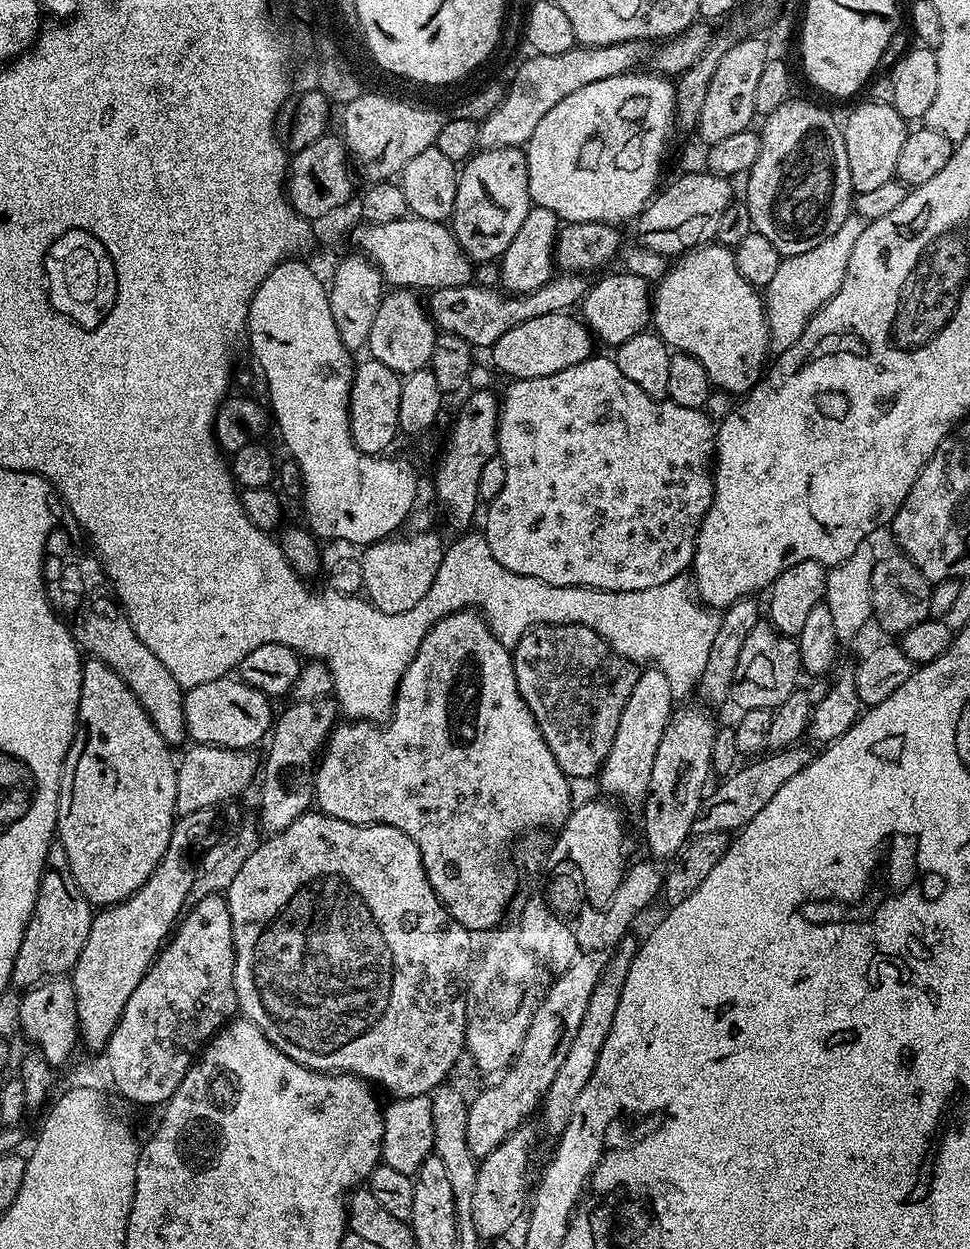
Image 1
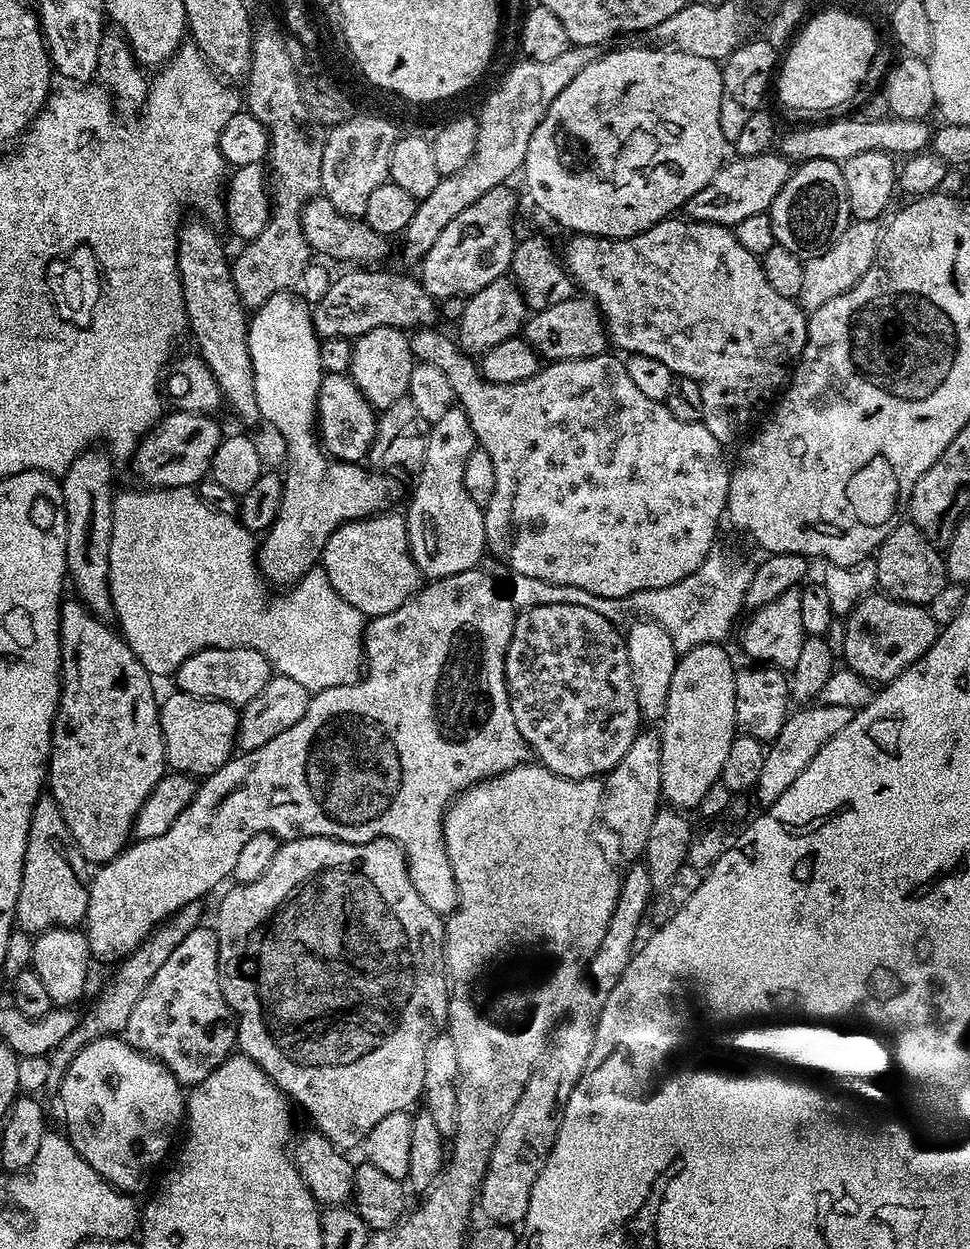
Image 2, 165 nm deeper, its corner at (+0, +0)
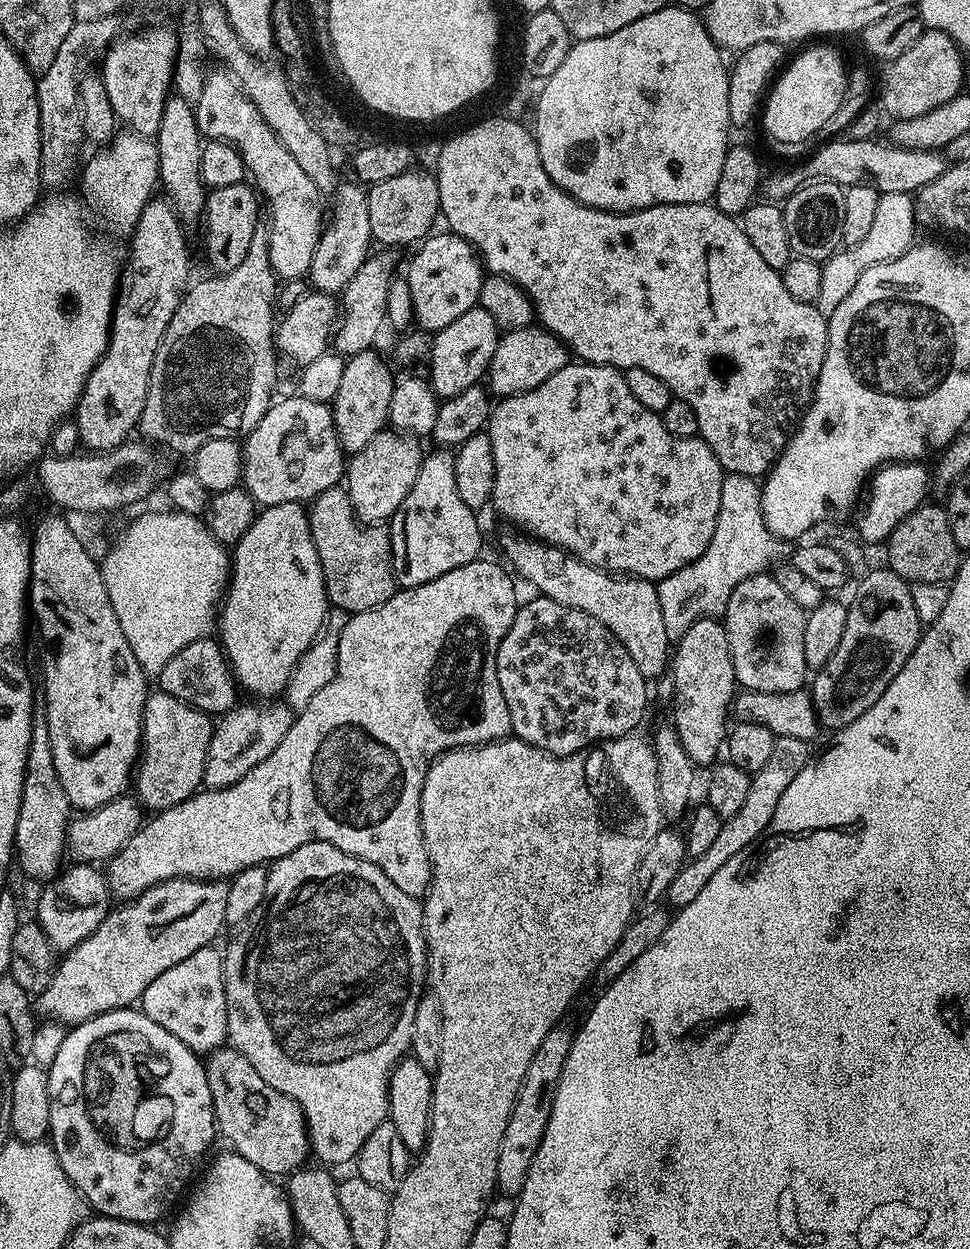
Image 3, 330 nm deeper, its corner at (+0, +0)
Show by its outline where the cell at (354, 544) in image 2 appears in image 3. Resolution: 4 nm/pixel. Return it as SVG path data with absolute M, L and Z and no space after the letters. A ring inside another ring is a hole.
M336 485L316 496L308 510L308 521L323 570L324 588L333 607L338 606L348 614L365 612L384 605L398 590L389 529L383 525L361 524L352 512L345 487Z

